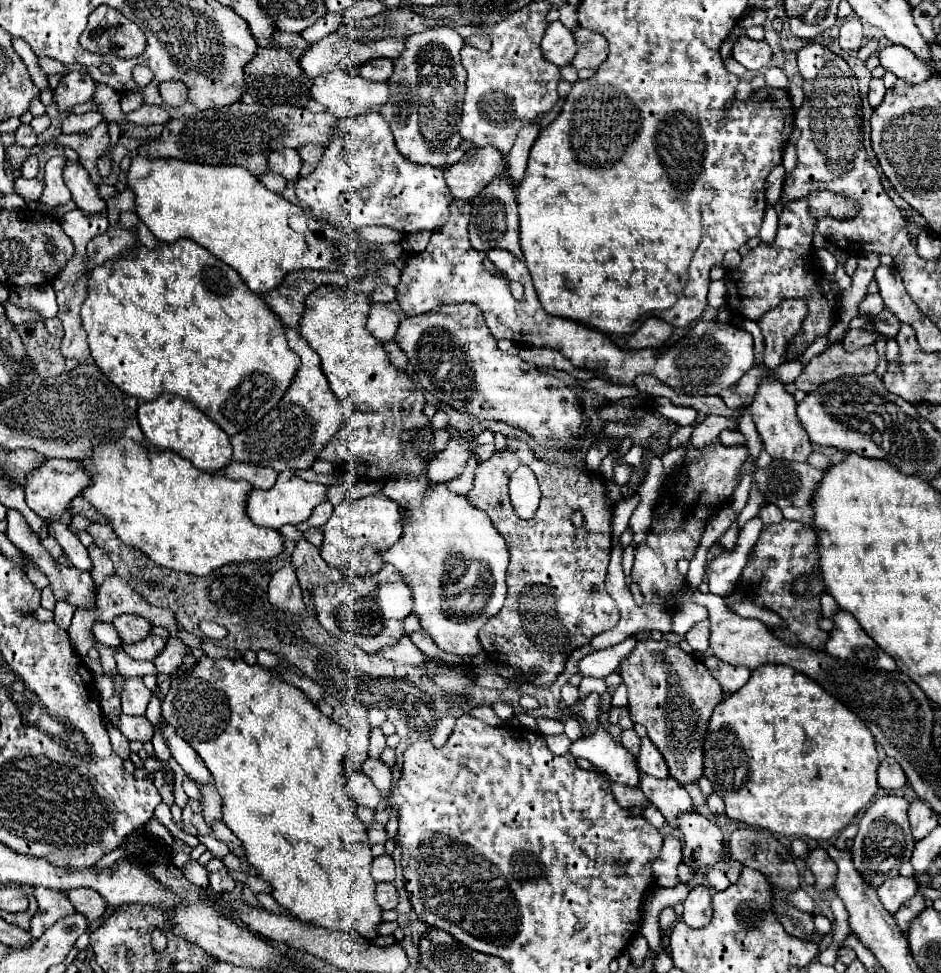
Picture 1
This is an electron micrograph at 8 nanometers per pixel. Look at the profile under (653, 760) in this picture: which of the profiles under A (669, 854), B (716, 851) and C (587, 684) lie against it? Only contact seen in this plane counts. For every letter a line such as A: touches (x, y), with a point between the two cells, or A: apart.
A: apart
B: apart
C: apart

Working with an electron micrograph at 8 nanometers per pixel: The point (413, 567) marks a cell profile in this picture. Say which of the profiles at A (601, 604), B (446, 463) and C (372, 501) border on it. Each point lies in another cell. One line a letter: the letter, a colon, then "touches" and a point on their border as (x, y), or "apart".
A: touches (505, 571)
B: touches (434, 484)
C: touches (391, 498)

